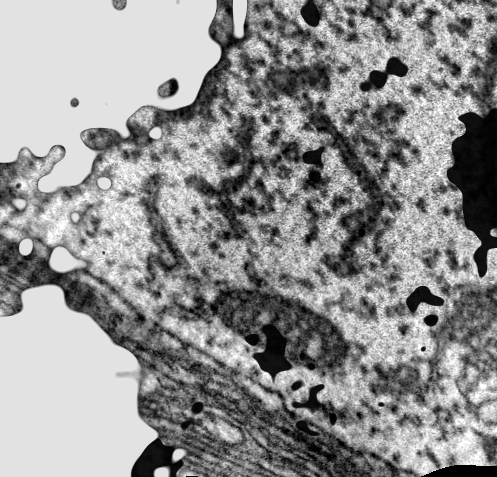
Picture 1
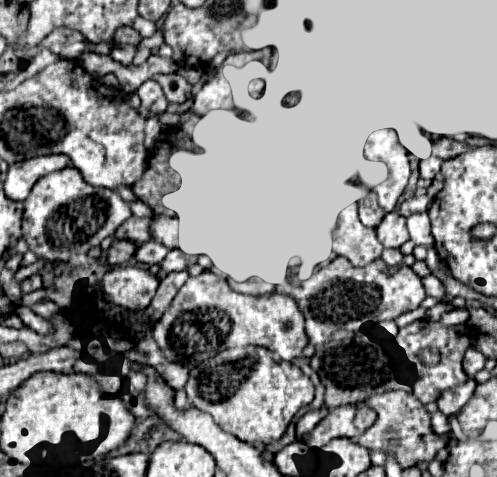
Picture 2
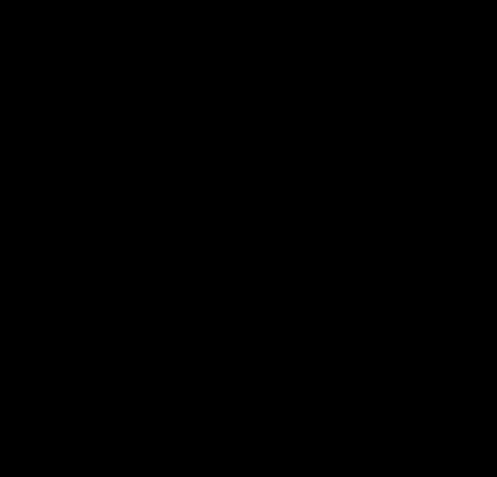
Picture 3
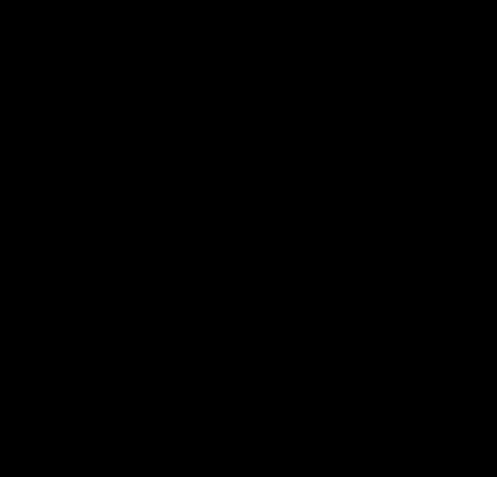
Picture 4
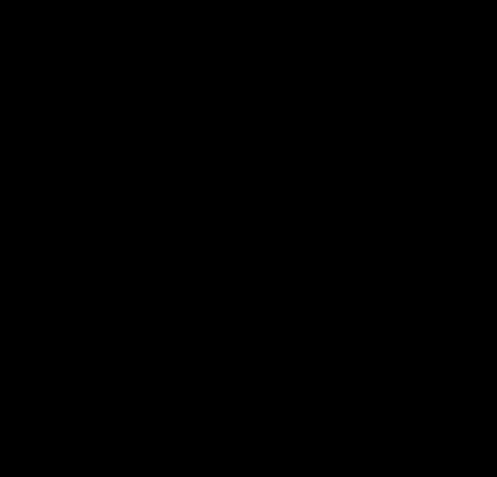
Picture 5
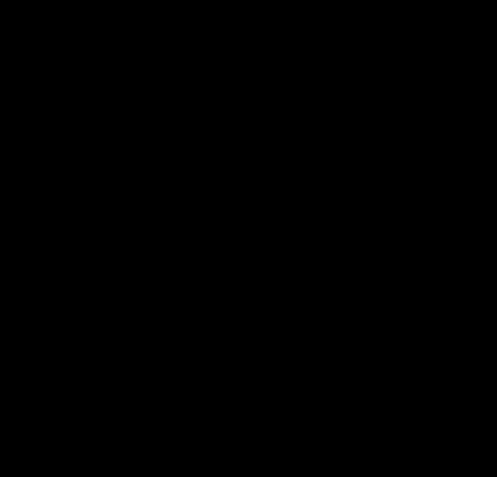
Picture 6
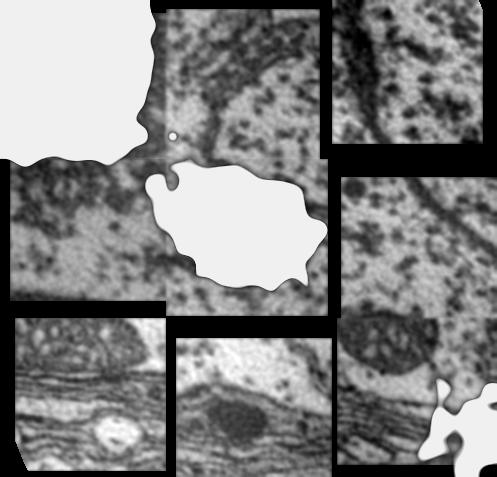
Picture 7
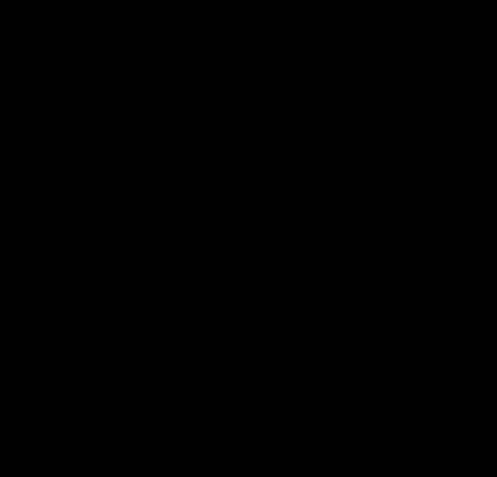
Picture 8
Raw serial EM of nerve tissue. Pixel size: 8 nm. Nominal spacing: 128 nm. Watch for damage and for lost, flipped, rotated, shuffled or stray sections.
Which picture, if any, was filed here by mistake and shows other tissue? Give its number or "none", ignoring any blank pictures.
2

